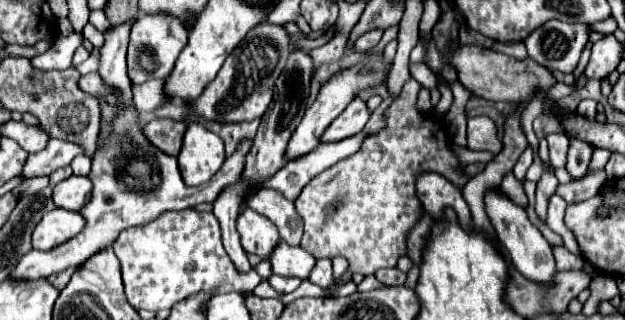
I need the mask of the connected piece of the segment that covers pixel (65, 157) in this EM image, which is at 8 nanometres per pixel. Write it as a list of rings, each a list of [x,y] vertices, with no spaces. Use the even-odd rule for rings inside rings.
[[[53,139],[41,153],[29,155],[25,167],[23,167],[23,177],[39,177],[39,175],[49,175],[55,169],[67,167],[77,155],[85,155],[85,149],[81,145],[73,145],[73,141],[61,141]]]

